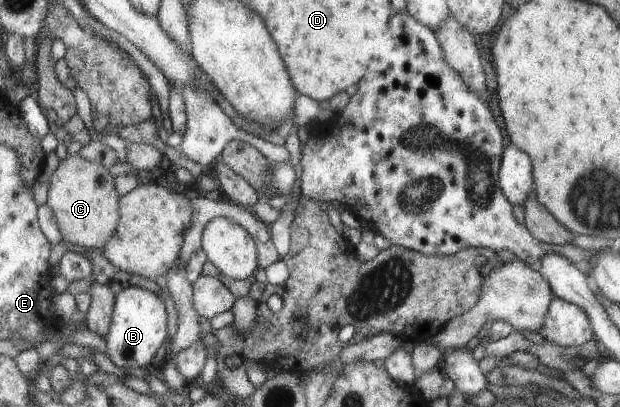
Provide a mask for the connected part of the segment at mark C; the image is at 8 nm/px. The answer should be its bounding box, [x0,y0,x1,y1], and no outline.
[47,152,122,250]

